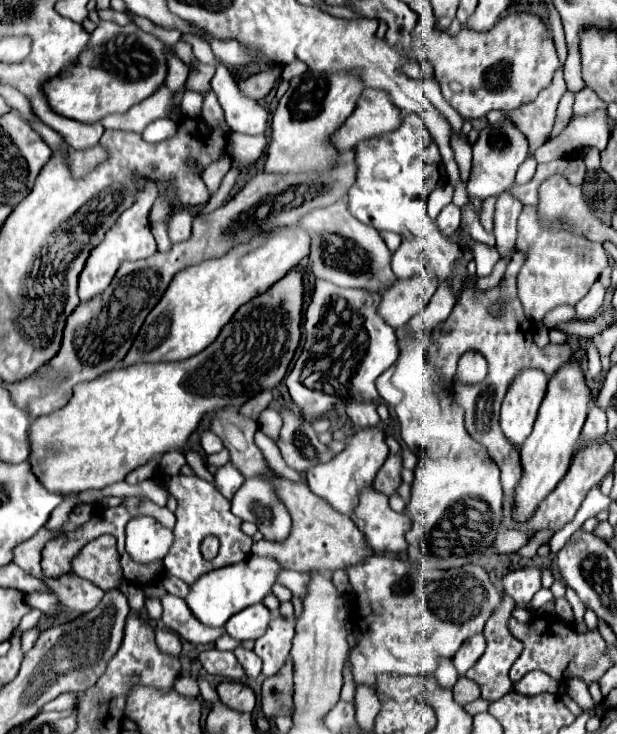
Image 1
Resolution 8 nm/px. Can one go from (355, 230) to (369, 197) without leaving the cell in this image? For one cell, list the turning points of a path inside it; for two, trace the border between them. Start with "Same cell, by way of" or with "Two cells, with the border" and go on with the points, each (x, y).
Two cells, with the border (346, 200), (349, 211), (358, 220), (360, 220), (360, 222), (363, 222), (368, 226), (373, 226), (374, 228), (376, 228), (376, 230), (379, 231)

